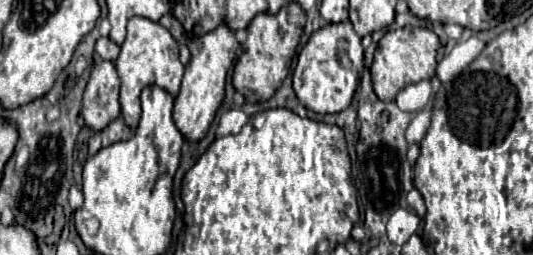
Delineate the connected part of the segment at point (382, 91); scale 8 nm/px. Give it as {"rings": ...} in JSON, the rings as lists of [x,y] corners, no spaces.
{"rings":[[[399,28],[389,30],[375,50],[375,60],[371,64],[371,78],[373,78],[373,90],[383,102],[395,100],[399,90],[403,90],[409,84],[431,80],[435,76],[437,66],[437,52],[439,52],[439,38],[435,32],[427,28]]]}

